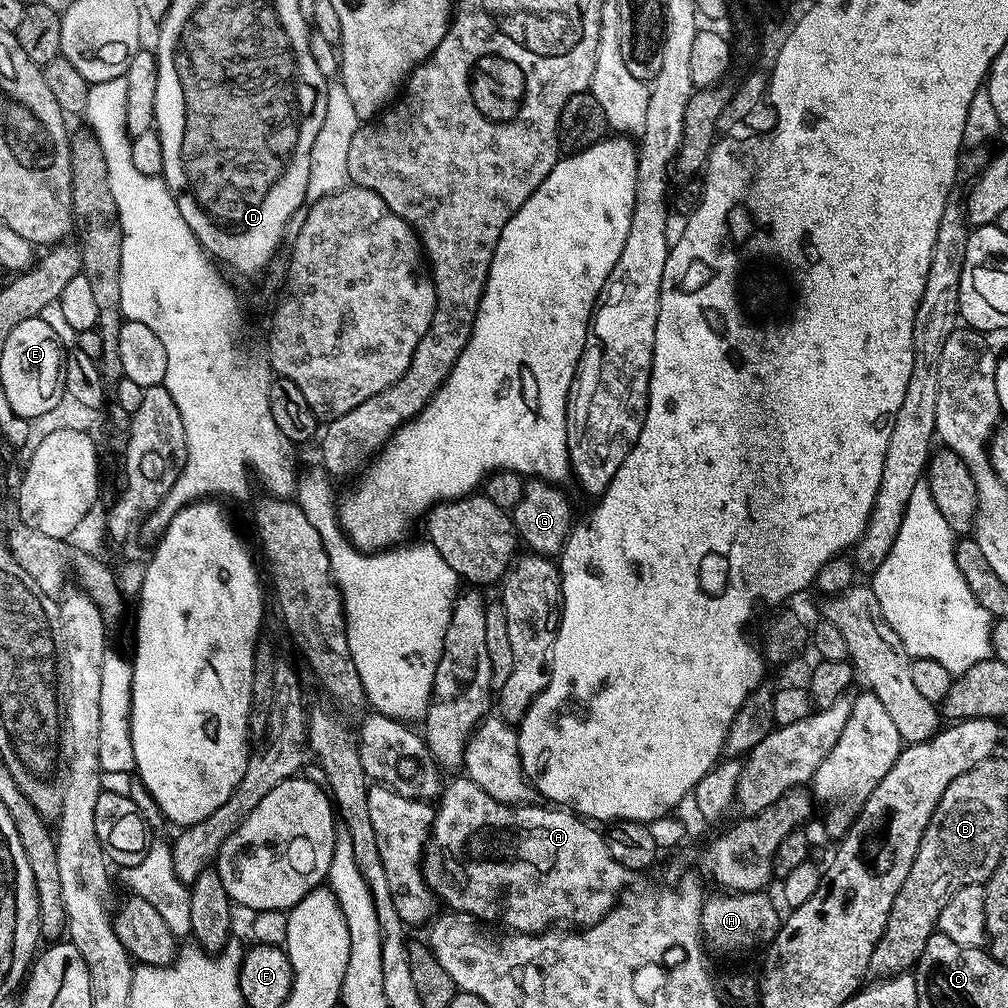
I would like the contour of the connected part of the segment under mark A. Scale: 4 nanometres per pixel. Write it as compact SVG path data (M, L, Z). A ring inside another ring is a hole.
M457 776L457 780L443 785L435 805L432 831L422 853L426 882L443 903L444 900L448 903L451 911L470 914L473 920L485 925L501 924L504 930L516 934L535 934L547 932L553 926L597 924L617 907L622 893L629 887L630 873L614 862L607 839L601 833L599 836L591 823L560 806L539 808L536 802L503 804L467 776Z

